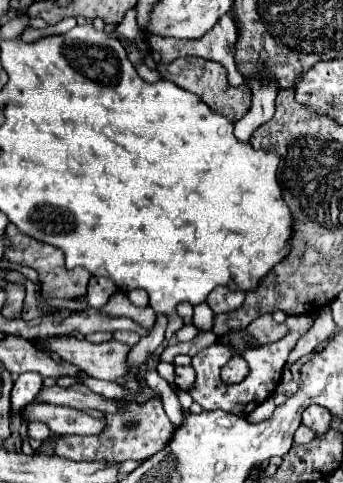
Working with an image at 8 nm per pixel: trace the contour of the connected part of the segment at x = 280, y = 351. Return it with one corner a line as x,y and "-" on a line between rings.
300,315
300,317
286,317
286,325
290,327
290,333
276,341
276,343
270,343
270,345
262,345
258,349
246,349
242,353
242,357
250,363
250,373
248,377
242,381
242,385
224,385
220,381
220,369
224,367
224,363
228,359
232,359
232,351
222,345
222,343
214,343
206,349
202,349
198,355
192,357
192,367
196,371
196,381
192,383
190,387
190,395
196,403
200,403
206,411
214,411
214,409
222,409
226,413
232,413
232,415
238,415
238,417
246,417
248,413
252,413
260,403
264,403
264,399
268,399
272,393
274,393
274,377
276,377
276,387
282,379
282,367
288,359
288,353
292,351
292,347
296,345
298,337
304,335
308,329
310,329
310,323
312,323
312,317
308,315

